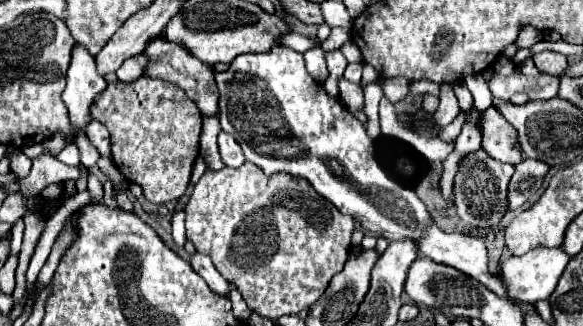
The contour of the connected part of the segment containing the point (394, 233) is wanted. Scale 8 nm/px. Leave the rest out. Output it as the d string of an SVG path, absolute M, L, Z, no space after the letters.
M274 46L270 52L264 54L240 54L230 62L230 68L226 72L216 74L216 84L220 92L218 120L222 124L222 130L232 134L240 142L248 162L260 166L266 174L284 172L308 180L320 196L328 198L328 202L332 202L342 214L352 216L364 230L372 234L382 234L388 240L412 238L420 246L420 258L430 258L434 262L452 266L472 276L488 290L494 290L494 294L516 302L508 296L508 286L504 286L504 278L500 278L500 274L488 272L484 240L466 234L446 234L434 224L430 224L428 210L418 198L418 194L412 188L404 188L392 178L388 178L388 174L374 158L374 140L368 136L366 126L354 114L350 114L350 110L346 110L338 98L328 96L324 86L306 72L304 58L300 52L286 46Z

